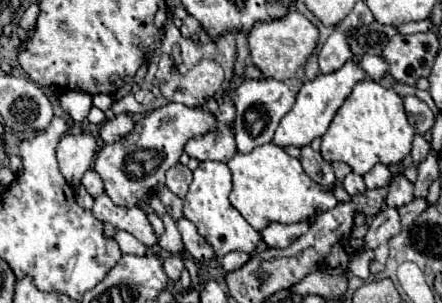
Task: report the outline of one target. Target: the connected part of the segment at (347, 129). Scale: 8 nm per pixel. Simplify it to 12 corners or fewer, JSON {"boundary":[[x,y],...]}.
{"boundary":[[357,83],[321,137],[325,161],[365,175],[411,151],[403,99]]}

